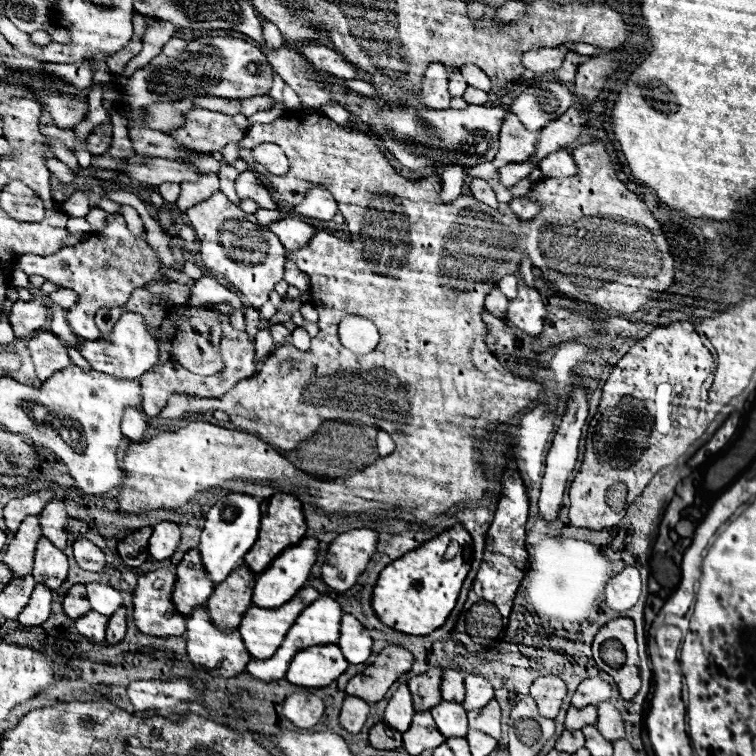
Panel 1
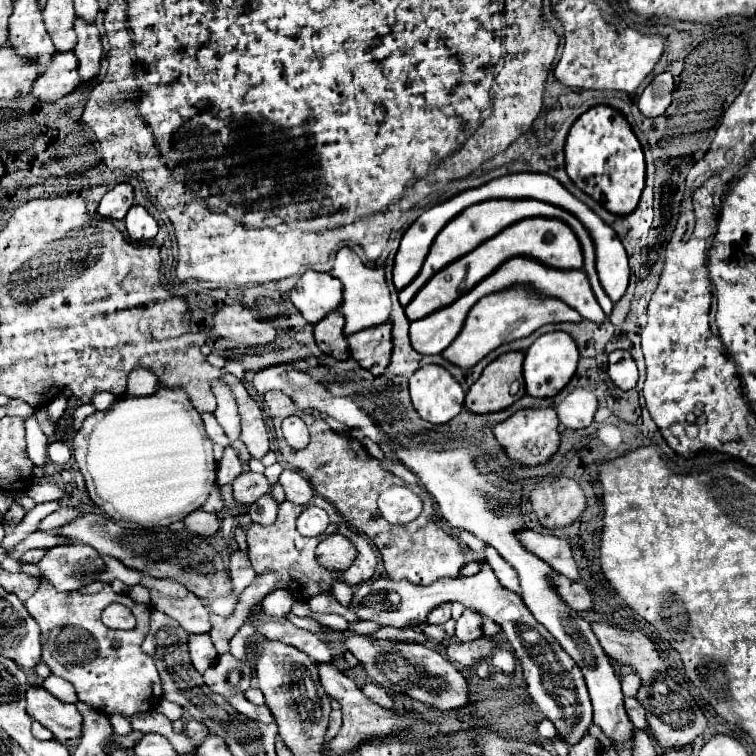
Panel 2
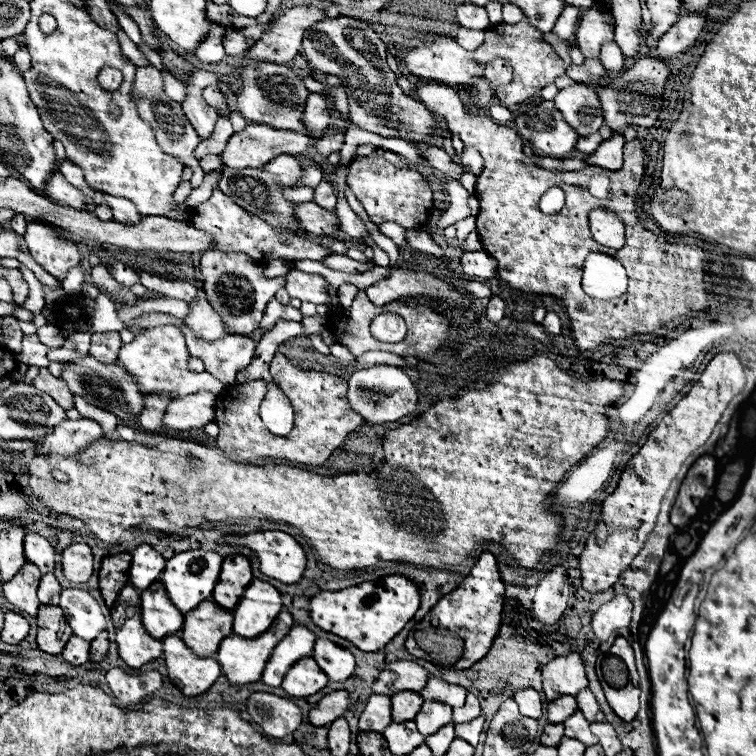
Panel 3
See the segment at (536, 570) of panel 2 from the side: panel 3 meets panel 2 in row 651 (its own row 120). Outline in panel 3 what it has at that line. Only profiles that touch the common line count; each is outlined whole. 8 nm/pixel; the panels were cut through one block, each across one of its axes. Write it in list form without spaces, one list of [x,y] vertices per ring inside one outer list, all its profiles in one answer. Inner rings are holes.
[[[586,84],[562,88],[554,98],[554,104],[558,112],[564,116],[566,124],[570,124],[580,136],[594,134],[604,124],[598,96]]]

